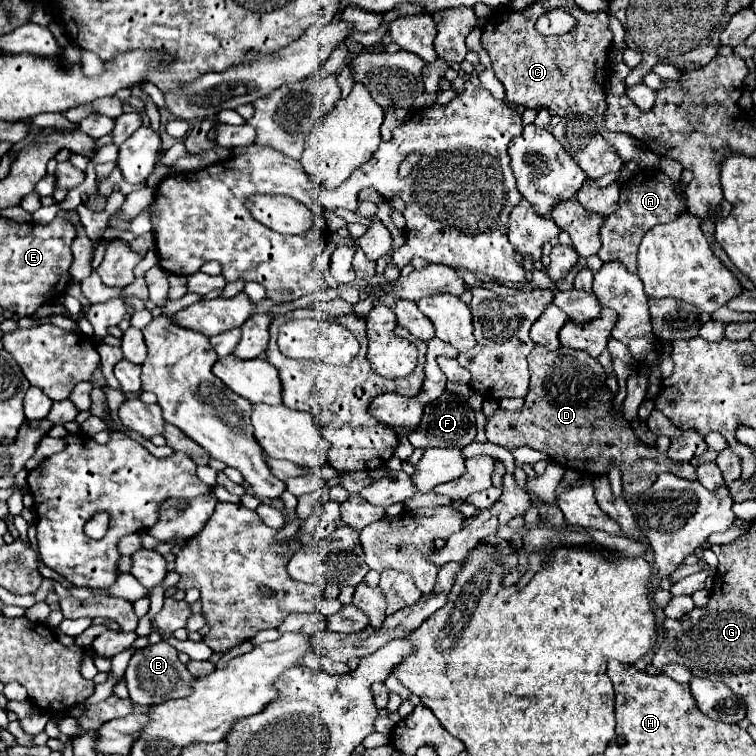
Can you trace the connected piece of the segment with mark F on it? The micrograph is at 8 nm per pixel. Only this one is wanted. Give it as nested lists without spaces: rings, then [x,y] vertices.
[[[445,391],[439,399],[435,399],[433,403],[427,403],[427,407],[423,411],[423,419],[421,419],[419,429],[415,433],[411,433],[407,439],[413,443],[413,447],[419,447],[419,449],[447,447],[447,445],[465,447],[465,445],[469,445],[475,439],[475,435],[477,435],[475,411],[467,403],[467,399],[463,399],[457,393]]]

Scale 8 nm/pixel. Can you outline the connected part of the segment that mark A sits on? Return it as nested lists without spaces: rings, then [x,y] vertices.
[[[665,173],[641,175],[639,181],[631,183],[627,189],[623,189],[617,211],[611,213],[601,227],[601,241],[603,241],[603,247],[599,251],[601,261],[607,263],[613,259],[619,259],[625,263],[629,273],[637,273],[637,249],[639,249],[639,241],[641,241],[643,233],[647,233],[647,229],[655,227],[657,223],[673,221],[683,211],[685,211],[683,197],[679,197],[675,193],[675,185],[671,183],[671,179]]]

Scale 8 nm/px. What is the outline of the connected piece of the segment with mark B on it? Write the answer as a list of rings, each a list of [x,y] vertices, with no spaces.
[[[159,641],[155,645],[147,645],[143,649],[137,649],[131,655],[129,667],[125,671],[125,683],[127,683],[127,689],[129,689],[131,701],[135,705],[151,705],[151,703],[159,705],[159,703],[165,703],[169,699],[185,697],[181,693],[183,693],[183,689],[187,693],[191,693],[193,681],[195,681],[195,677],[179,661],[179,651],[173,645],[169,645],[167,641]]]

